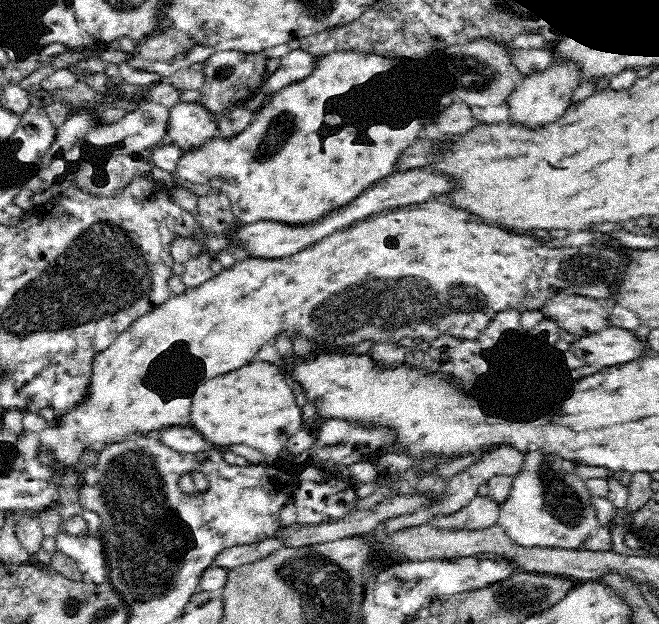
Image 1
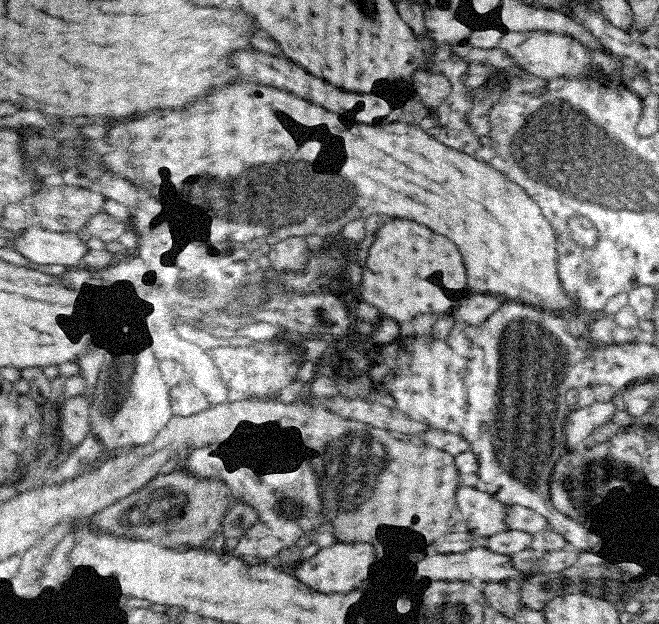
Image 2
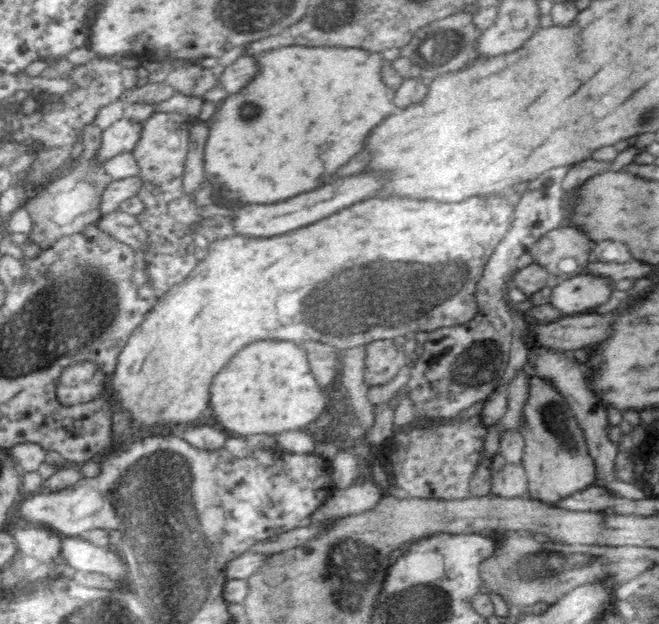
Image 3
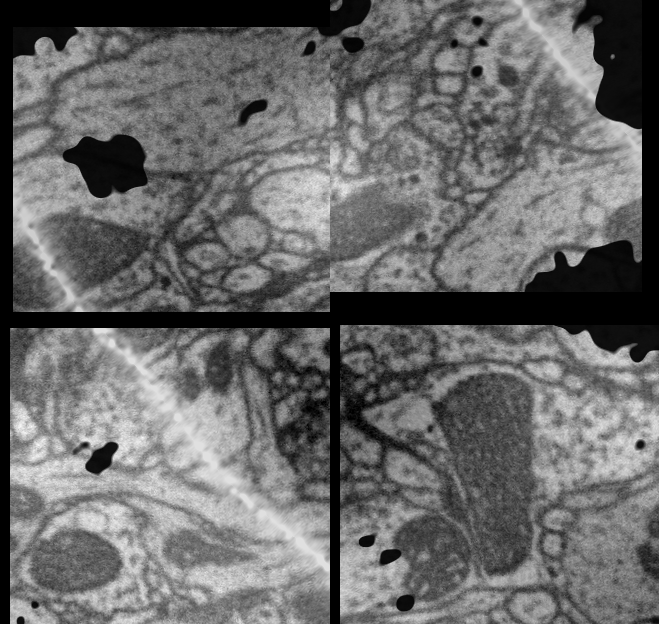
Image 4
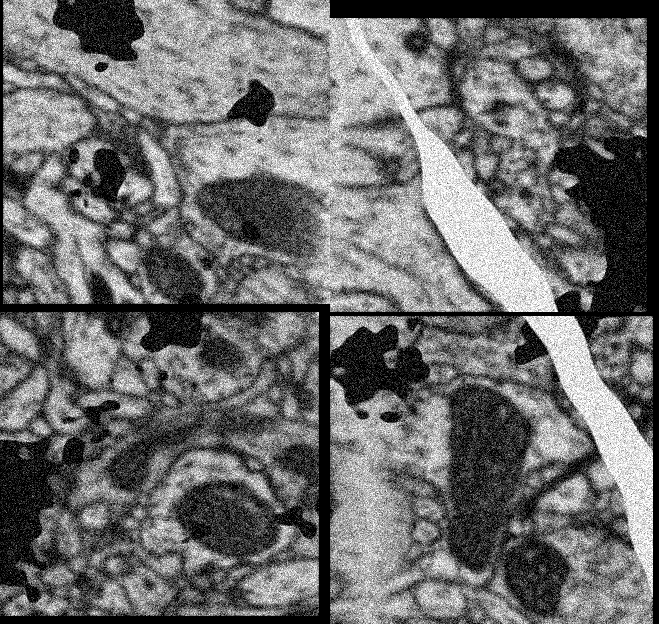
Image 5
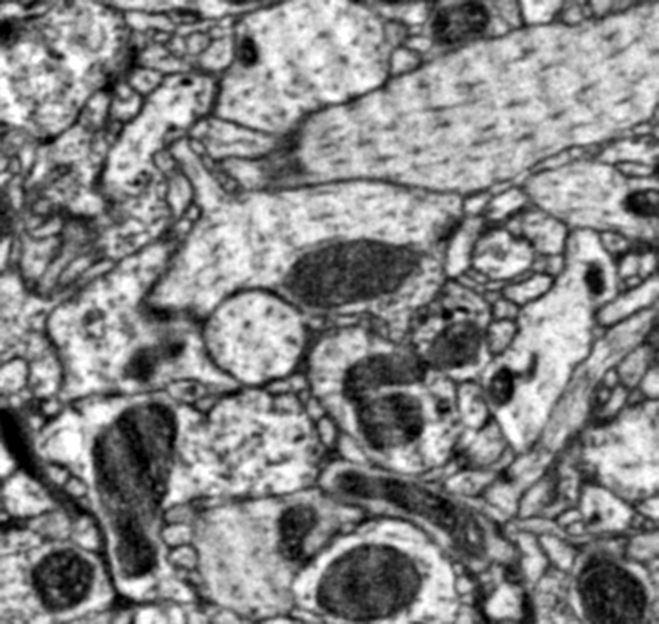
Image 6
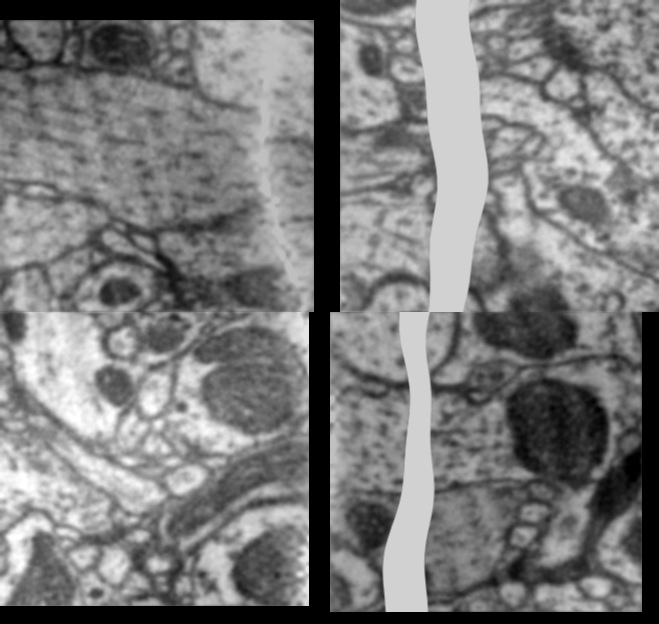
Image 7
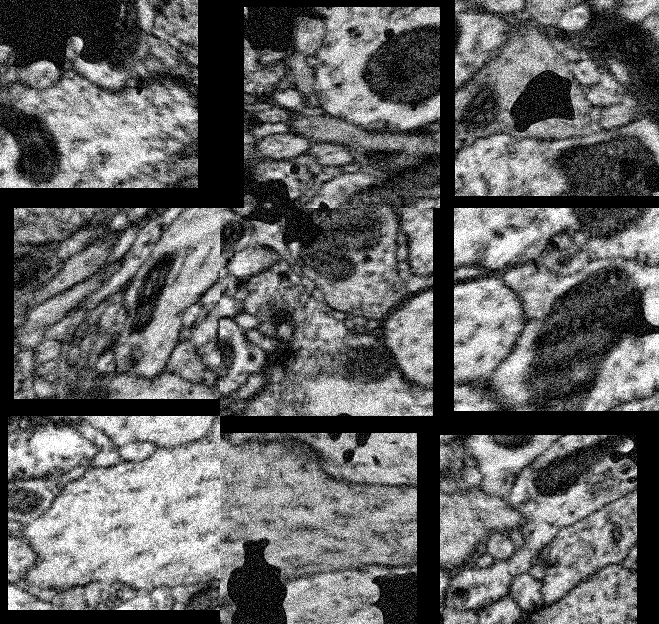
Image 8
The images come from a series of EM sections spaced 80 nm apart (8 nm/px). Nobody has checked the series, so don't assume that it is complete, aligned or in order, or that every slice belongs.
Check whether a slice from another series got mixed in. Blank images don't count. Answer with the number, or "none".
none

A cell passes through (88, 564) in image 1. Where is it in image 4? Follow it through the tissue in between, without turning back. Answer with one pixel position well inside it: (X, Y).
(401, 467)

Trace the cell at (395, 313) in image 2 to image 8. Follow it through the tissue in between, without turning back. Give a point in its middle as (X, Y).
(462, 327)

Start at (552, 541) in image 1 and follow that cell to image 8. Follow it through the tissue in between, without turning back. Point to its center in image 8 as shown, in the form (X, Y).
(208, 238)

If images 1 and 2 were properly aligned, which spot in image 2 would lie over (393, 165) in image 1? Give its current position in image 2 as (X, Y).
(269, 40)

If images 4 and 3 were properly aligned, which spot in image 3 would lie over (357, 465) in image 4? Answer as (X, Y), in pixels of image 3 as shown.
(30, 555)

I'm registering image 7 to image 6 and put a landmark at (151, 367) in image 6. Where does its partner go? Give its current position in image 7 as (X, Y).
(534, 339)

